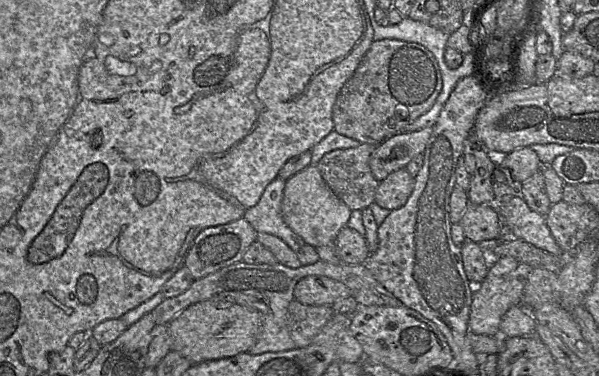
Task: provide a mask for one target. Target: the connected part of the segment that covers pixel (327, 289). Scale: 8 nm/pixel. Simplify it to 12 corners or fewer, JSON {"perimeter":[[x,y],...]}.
{"perimeter":[[326,276],[305,277],[294,299],[311,306],[333,305],[350,296],[346,285]]}

